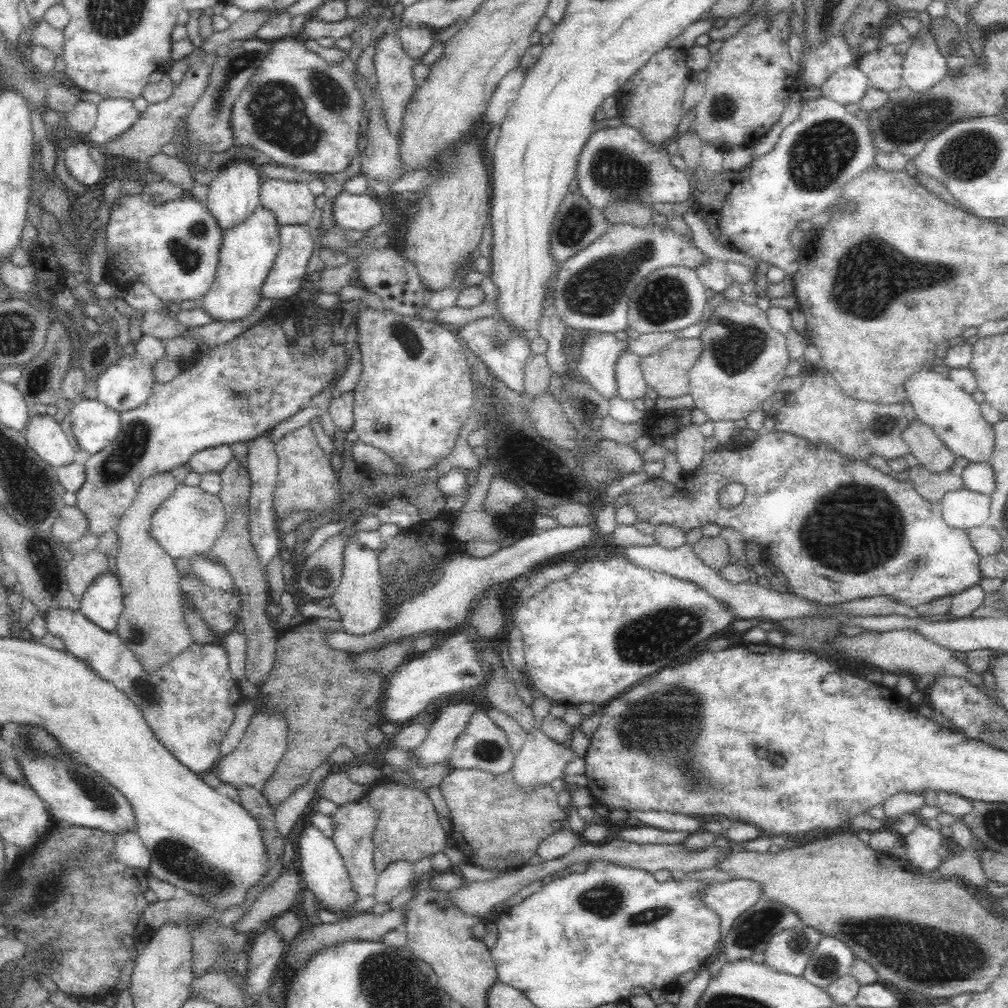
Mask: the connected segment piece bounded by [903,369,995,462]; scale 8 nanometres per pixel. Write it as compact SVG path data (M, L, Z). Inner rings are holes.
M920 369L912 373L903 385L916 416L934 429L954 455L963 456L969 462L990 462L995 443L993 425L982 417L980 403L950 380L943 369Z

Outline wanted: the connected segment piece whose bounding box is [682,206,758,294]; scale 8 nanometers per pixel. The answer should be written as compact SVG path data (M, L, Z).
M691 206L687 213L682 216L685 223L692 231L692 240L704 252L704 255L710 259L720 260L722 262L734 261L742 266L749 268L752 272L752 278L741 285L743 294L751 294L755 287L755 271L758 268L758 259L752 258L741 252L722 247L716 240L712 231L709 231L706 223L698 216L696 206Z

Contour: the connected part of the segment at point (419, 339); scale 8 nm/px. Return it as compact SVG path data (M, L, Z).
M367 307L360 312L357 338L362 354L362 373L354 393L354 424L358 440L390 455L402 465L401 476L433 468L455 447L460 428L475 412L469 358L463 341L445 324L404 316L392 310L382 312Z

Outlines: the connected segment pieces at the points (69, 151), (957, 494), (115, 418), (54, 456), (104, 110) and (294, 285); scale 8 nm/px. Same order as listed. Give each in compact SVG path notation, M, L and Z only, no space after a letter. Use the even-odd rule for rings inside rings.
M78 142L78 144L66 148L65 165L78 182L90 188L98 188L103 171L92 159L89 149L86 142Z
M959 484L950 488L939 505L948 526L968 530L987 524L991 495L968 490Z
M97 398L74 403L68 418L77 443L92 455L113 443L121 426L119 412Z
M34 415L24 428L26 442L42 460L52 467L60 467L74 460L74 446L62 430L62 426L48 415Z
M126 98L102 99L98 106L98 118L95 127L90 130L90 141L99 147L116 140L118 136L130 130L130 127L140 118L138 110Z
M279 226L281 247L261 288L261 296L269 299L296 297L302 288L302 277L314 250L310 227Z

